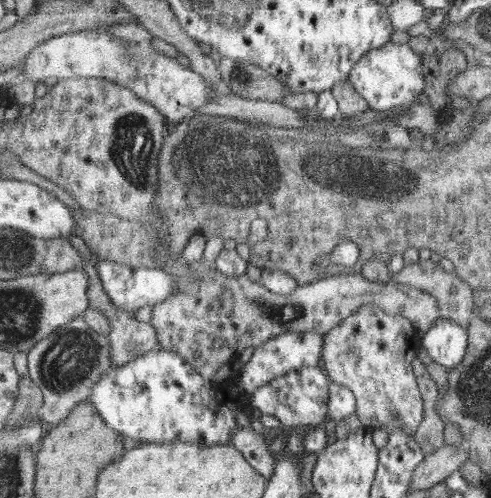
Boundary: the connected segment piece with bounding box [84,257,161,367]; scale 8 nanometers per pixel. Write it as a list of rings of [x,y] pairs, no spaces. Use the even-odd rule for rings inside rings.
[[[84,257],[84,265],[86,268],[84,270],[87,274],[90,274],[90,284],[88,284],[88,298],[90,298],[90,307],[102,310],[111,324],[111,331],[109,333],[110,338],[110,355],[112,356],[112,364],[115,367],[124,366],[137,358],[142,358],[147,352],[158,350],[160,345],[160,336],[158,336],[158,330],[156,326],[151,324],[151,322],[140,322],[134,318],[134,316],[122,309],[117,308],[107,293],[103,289],[102,282],[99,278],[98,271],[94,264],[90,263]]]

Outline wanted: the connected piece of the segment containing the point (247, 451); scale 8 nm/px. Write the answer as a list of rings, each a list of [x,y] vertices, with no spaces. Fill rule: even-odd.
[[[240,427],[240,429],[236,429],[236,433],[232,433],[232,443],[246,455],[256,469],[266,475],[270,482],[272,475],[276,473],[278,458],[272,456],[264,435],[259,434],[252,427]]]

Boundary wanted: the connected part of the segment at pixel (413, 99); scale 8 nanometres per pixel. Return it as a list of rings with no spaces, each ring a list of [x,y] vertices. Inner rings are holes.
[[[388,41],[386,45],[372,49],[372,52],[362,57],[352,71],[350,80],[359,95],[369,101],[372,110],[383,113],[401,106],[412,108],[417,105],[418,97],[425,92],[423,68],[423,55],[412,51],[408,43]]]

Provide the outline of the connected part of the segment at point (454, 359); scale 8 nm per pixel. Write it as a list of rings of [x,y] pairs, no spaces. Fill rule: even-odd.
[[[442,316],[436,319],[436,323],[428,331],[418,336],[419,345],[448,372],[464,360],[469,348],[469,338],[466,328]]]

